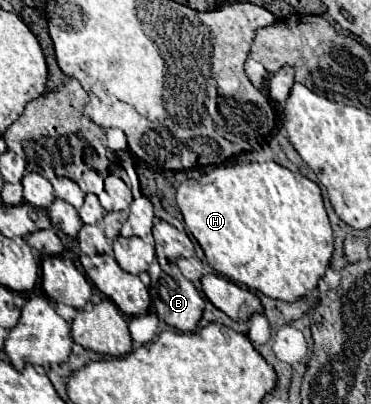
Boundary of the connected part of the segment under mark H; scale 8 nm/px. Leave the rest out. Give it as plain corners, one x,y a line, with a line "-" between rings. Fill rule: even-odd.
277,162
249,164
249,166
217,166
203,174
199,180
187,180
177,190
177,206
183,214
187,230
201,244
207,264
221,276
241,282
241,285
263,292
269,298
295,302
307,290
317,288
325,270
329,268
335,244
331,224
323,206
319,186
295,174

